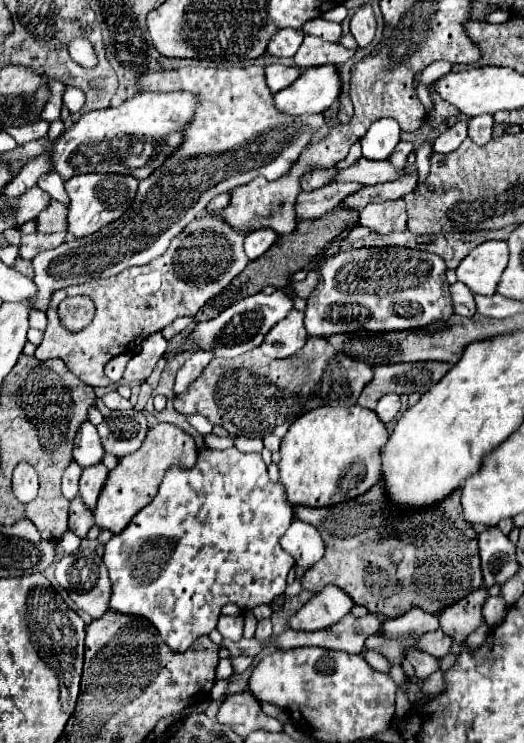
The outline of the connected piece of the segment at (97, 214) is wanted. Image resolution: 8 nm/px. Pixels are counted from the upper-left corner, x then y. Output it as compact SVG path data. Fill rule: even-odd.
M82 174L64 182L70 198L68 208L68 234L72 238L82 238L94 234L102 226L118 220L132 204L138 188L138 180L128 174Z

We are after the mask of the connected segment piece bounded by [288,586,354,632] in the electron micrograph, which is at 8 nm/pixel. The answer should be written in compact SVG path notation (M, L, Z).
M326 586L310 602L306 602L300 612L288 618L292 630L322 630L336 624L354 606L352 598L336 586Z

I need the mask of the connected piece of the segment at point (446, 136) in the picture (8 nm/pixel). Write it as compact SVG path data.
M456 122L454 126L450 126L446 132L442 132L436 140L434 140L434 152L438 154L450 154L454 150L460 148L460 144L468 138L466 134L466 122Z

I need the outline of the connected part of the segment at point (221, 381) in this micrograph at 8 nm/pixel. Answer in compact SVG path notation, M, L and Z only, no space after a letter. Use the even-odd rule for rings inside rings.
M312 336L308 338L306 346L286 360L270 360L260 350L252 350L242 354L234 360L218 360L214 358L202 374L190 384L190 388L182 394L174 396L174 408L180 414L202 414L214 426L222 426L228 430L230 436L246 436L246 438L264 438L266 434L276 434L282 438L294 420L318 406L354 406L362 388L370 384L374 372L368 364L358 362L344 352L336 352L326 338Z

